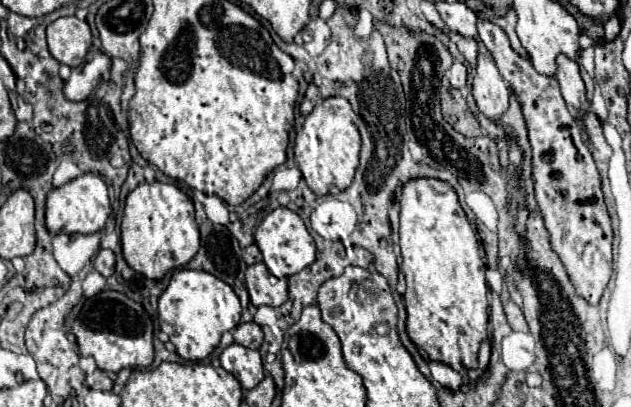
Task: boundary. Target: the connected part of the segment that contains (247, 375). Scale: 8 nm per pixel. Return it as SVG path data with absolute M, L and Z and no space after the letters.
M235 342L221 352L219 360L221 360L221 366L227 372L231 372L245 390L255 388L265 378L259 350L251 350Z

